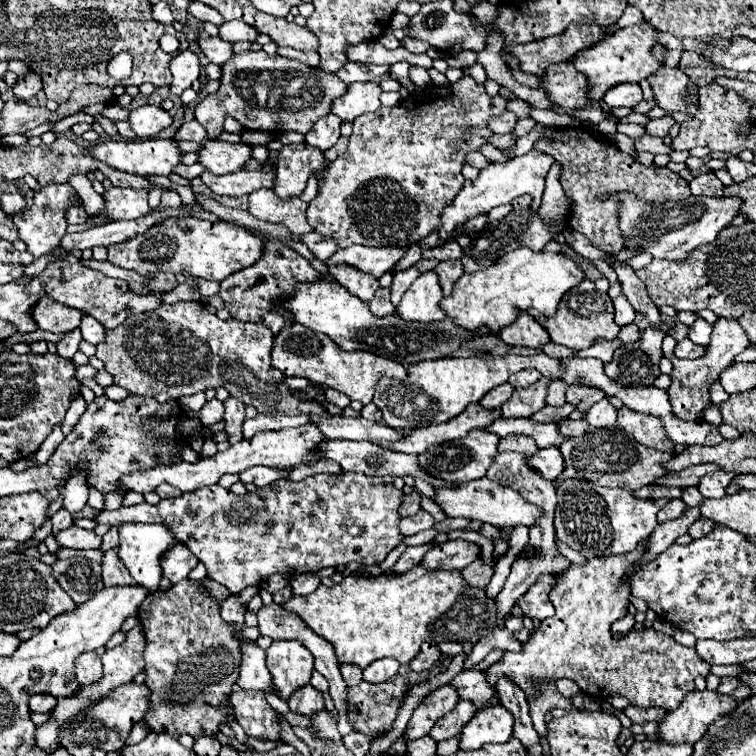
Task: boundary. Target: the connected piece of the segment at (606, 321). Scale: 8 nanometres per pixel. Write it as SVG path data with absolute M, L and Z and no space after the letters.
M583 280L581 284L577 284L577 288L571 288L569 292L565 292L565 296L561 298L561 304L557 306L555 316L547 320L543 316L537 316L535 320L543 328L547 328L555 344L563 344L575 352L589 348L591 344L595 344L601 338L615 340L621 330L613 320L613 302L609 300L607 294L599 292L591 280Z

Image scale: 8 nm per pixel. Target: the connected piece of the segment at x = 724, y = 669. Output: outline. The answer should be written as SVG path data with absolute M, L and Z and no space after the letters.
M713 666L709 672L715 674L715 676L719 676L719 678L723 678L723 676L739 676L745 670L739 668L739 666Z

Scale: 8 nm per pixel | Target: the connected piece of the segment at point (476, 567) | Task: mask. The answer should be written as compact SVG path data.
M479 556L473 564L469 564L467 568L461 570L461 576L463 576L463 580L465 580L467 584L471 584L473 588L481 588L481 590L483 590L485 584L489 584L493 572L495 572L495 566L489 566L489 564Z

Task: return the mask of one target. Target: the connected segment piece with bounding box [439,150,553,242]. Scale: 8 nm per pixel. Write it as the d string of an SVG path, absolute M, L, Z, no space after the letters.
M531 150L525 156L507 160L505 164L489 164L487 168L483 168L479 172L479 176L475 180L465 180L463 188L451 200L449 208L445 208L445 212L441 212L441 228L439 228L441 242L451 240L457 226L465 224L467 220L471 220L471 218L475 218L479 214L487 214L495 206L511 204L517 196L531 194L533 198L541 198L543 188L545 188L545 176L547 176L551 166L553 166L551 156L547 156L543 152L537 152L537 150Z

